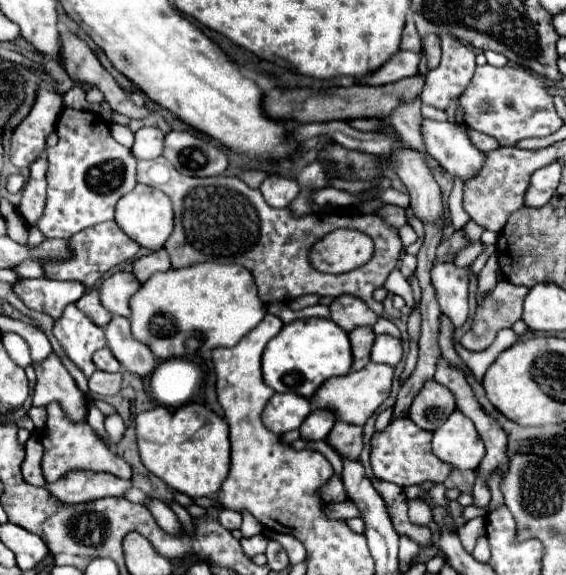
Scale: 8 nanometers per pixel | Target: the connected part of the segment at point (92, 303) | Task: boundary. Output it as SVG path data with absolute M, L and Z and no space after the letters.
M91 289L91 291L87 291L77 303L75 303L77 307L79 307L79 311L83 313L83 315L87 315L91 321L95 321L95 325L99 325L99 327L105 327L109 321L111 321L111 313L101 305L101 301L99 301L99 291L97 289Z

